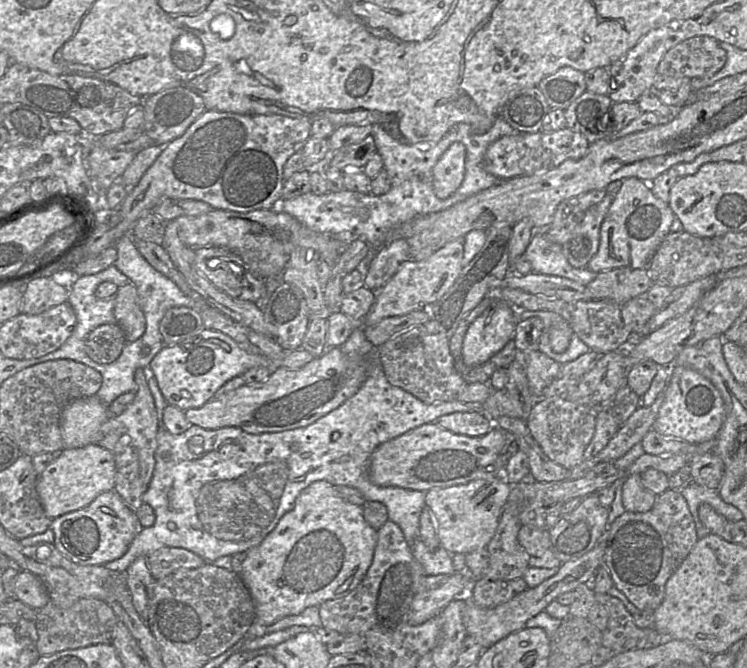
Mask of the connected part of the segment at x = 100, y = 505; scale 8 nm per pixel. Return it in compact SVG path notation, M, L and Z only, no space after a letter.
M113 489L99 494L89 505L52 519L53 544L65 557L80 565L104 565L122 557L143 528L132 511Z

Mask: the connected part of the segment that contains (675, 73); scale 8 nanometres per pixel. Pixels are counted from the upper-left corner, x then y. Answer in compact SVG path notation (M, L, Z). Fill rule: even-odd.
M695 36L671 48L660 61L657 72L673 77L702 78L717 73L727 54L710 36Z

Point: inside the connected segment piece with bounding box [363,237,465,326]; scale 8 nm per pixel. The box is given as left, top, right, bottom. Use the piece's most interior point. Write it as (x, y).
(416, 284)

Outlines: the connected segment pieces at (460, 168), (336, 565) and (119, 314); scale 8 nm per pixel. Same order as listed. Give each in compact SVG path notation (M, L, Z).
M454 142L439 158L433 168L433 188L439 199L455 193L465 177L466 147Z
M319 480L304 488L294 507L286 512L257 546L246 551L240 576L255 606L255 620L269 625L280 618L297 615L310 606L341 598L365 576L373 558L377 531L364 519L363 508L342 499L331 483Z
M134 284L118 287L114 301L113 314L124 333L126 342L136 341L145 332L145 317Z

